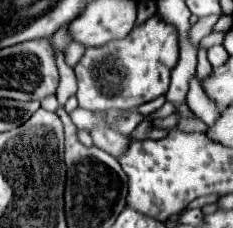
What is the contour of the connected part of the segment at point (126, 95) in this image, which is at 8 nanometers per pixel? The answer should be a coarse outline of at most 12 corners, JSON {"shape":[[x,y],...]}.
{"shape":[[151,16],[87,48],[77,100],[133,110],[169,88],[177,32]]}

